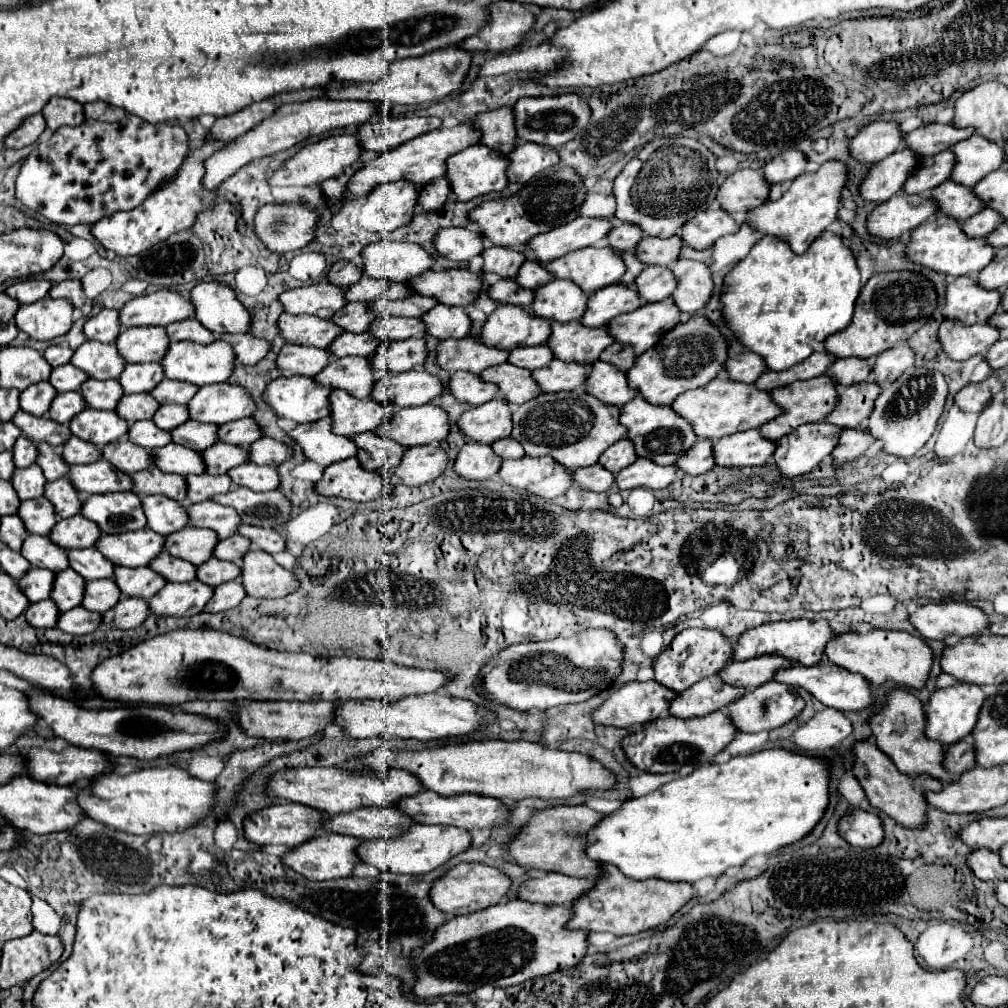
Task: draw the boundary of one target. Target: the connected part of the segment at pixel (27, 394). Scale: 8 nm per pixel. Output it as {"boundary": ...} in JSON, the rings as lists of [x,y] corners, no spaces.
{"boundary":[[[48,381],[36,383],[22,391],[20,407],[22,411],[32,413],[32,415],[46,415],[54,397],[56,397],[56,391],[52,391],[52,385]]]}

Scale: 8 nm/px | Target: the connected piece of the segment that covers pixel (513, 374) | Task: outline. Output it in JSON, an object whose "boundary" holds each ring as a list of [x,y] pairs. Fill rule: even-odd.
{"boundary":[[[502,363],[488,367],[480,373],[484,381],[492,381],[500,387],[500,391],[506,395],[506,401],[510,403],[526,403],[528,399],[542,395],[540,385],[532,379],[532,371],[516,367],[512,363]]]}

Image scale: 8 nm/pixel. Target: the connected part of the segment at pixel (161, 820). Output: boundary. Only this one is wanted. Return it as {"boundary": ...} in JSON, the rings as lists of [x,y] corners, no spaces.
{"boundary":[[[152,767],[128,775],[110,771],[108,775],[100,775],[100,779],[90,779],[78,785],[76,801],[84,817],[104,823],[106,827],[132,835],[154,835],[160,831],[182,831],[206,817],[214,803],[214,789],[214,783],[194,779],[180,767]]]}

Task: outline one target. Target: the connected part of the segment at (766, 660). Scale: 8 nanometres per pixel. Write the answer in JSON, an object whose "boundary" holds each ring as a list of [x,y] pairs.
{"boundary":[[[764,655],[754,657],[740,663],[728,663],[724,671],[718,671],[718,677],[722,683],[728,683],[732,687],[744,687],[744,689],[756,689],[770,681],[774,673],[782,667],[790,667],[792,661],[778,657],[778,655]]]}

